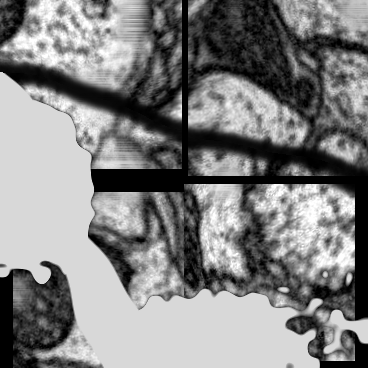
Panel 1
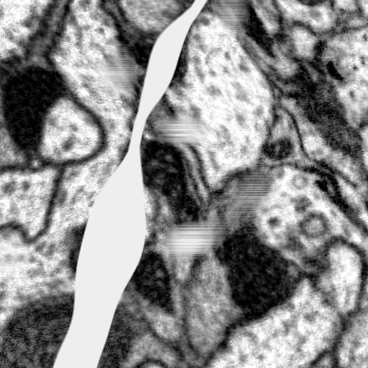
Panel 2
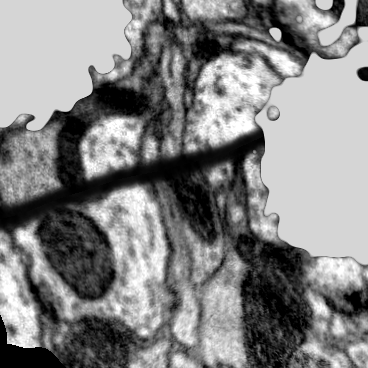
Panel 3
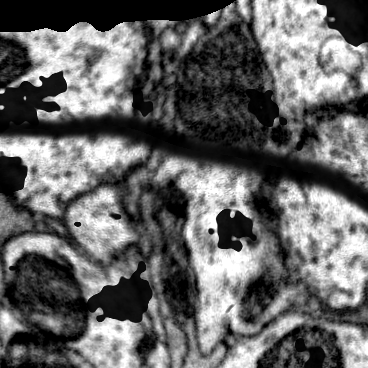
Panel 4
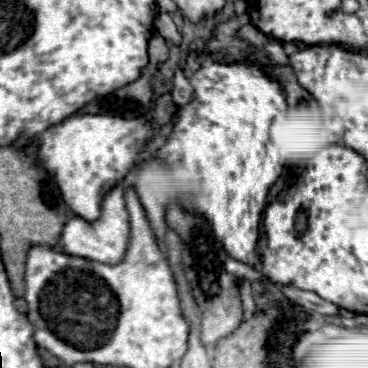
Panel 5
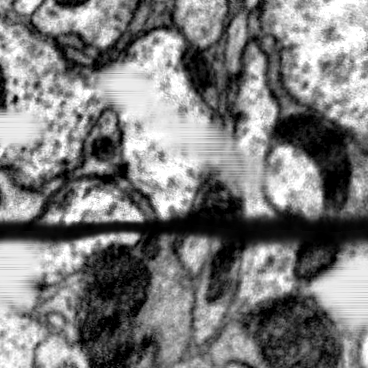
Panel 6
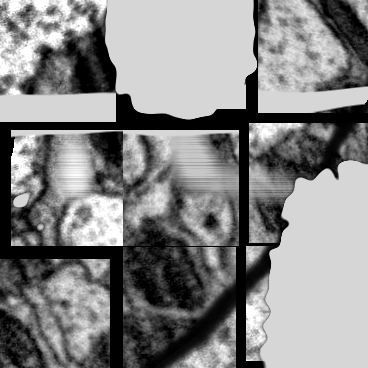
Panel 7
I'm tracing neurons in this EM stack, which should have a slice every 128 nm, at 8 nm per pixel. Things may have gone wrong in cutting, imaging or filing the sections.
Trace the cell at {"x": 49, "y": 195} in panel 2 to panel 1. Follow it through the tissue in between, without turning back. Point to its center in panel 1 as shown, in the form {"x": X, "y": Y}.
{"x": 121, "y": 209}

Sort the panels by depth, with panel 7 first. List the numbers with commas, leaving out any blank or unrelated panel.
7, 2, 6, 3, 5, 1, 4

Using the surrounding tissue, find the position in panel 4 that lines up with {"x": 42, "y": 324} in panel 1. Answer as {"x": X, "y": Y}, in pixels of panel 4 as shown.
{"x": 65, "y": 316}

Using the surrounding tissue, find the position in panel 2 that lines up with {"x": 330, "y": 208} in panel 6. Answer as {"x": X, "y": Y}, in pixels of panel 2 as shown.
{"x": 27, "y": 160}

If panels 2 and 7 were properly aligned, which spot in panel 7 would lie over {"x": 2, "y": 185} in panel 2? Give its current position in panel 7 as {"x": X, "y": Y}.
{"x": 86, "y": 211}

